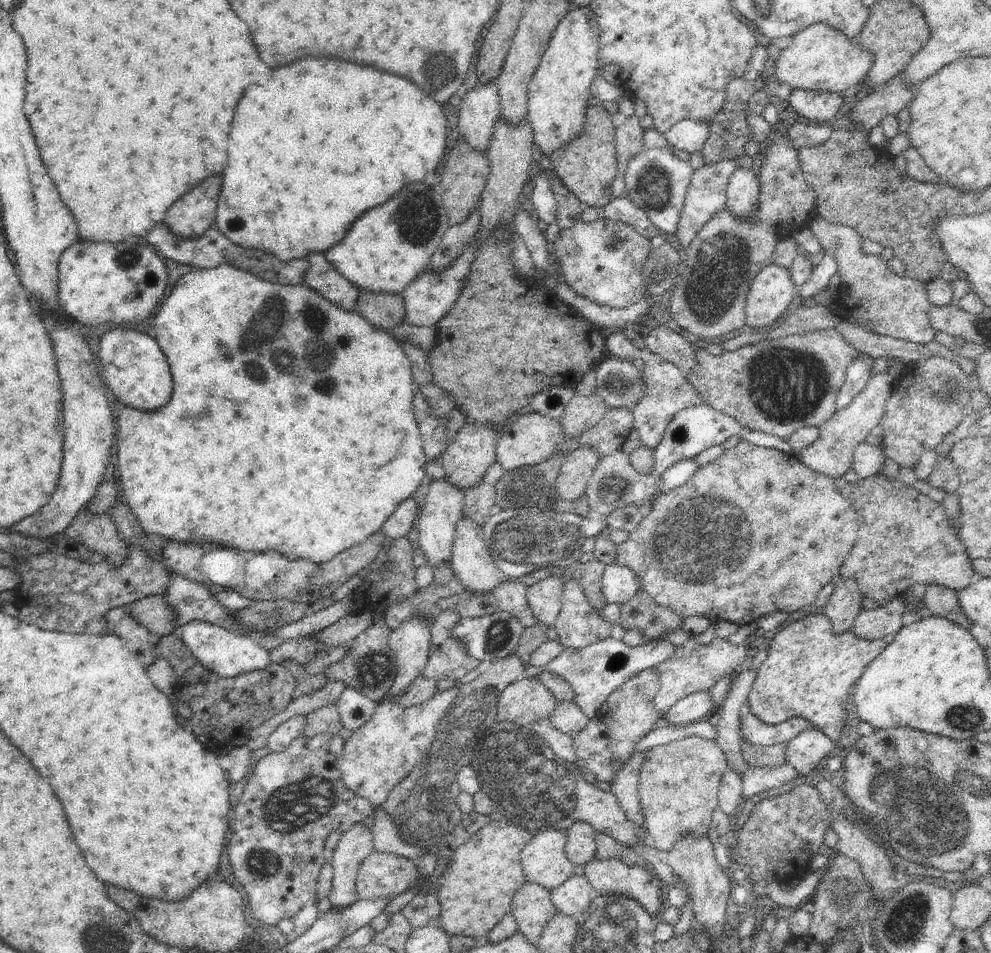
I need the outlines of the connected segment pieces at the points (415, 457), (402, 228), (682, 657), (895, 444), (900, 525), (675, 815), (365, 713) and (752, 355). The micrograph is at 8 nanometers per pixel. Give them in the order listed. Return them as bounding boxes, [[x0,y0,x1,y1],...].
[[113,263,427,564],[324,184,449,294],[653,636,752,715],[879,356,973,469],[833,473,974,604],[638,736,728,857],[336,687,378,731],[687,328,858,441]]

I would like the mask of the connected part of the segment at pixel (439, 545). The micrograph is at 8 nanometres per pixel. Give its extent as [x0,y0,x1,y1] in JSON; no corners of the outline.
[416,477,465,569]

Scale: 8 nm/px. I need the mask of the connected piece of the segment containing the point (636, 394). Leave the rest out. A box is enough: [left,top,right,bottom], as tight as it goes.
[595,358,647,411]

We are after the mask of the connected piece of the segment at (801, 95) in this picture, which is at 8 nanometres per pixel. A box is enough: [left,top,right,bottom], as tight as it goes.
[788,89,843,123]

